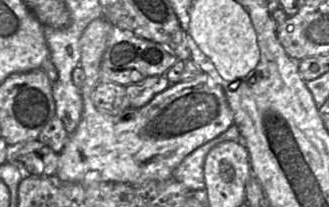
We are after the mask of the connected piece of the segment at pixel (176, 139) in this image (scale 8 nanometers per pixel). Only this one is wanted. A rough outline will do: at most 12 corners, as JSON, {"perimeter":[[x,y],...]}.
{"perimeter":[[112,25],[79,45],[82,116],[63,182],[166,181],[234,124],[210,76],[120,114],[91,100]]}

